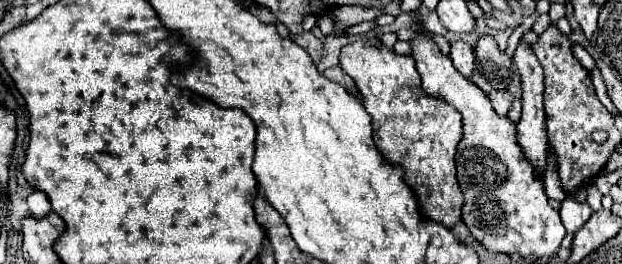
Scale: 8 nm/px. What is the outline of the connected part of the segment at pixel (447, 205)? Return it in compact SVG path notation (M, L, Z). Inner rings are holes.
M378 38L356 40L344 46L340 66L354 80L366 112L372 116L376 148L388 164L404 168L404 182L414 190L420 214L452 230L462 218L464 206L454 166L456 146L462 138L460 114L450 104L444 104L440 98L430 98L422 90L412 56L394 54Z

